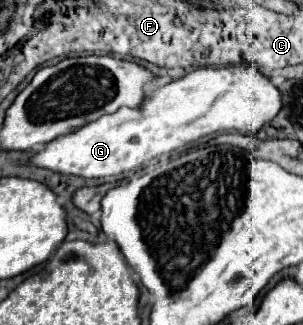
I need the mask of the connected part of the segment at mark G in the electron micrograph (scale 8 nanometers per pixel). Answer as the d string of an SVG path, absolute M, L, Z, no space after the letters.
M254 66L198 68L180 80L156 88L152 94L142 110L120 108L48 142L30 164L84 178L116 176L208 134L238 130L256 136L284 106L280 90Z

